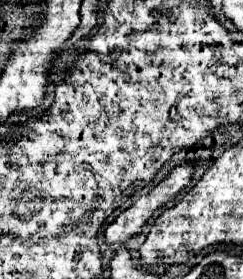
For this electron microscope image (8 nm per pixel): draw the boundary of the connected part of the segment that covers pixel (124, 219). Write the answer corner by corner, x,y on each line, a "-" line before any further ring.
193,163
175,167
167,179
163,179
155,189
151,189
151,193
139,197
127,211
123,211
111,225
107,225
105,243
127,243
133,235
137,235
157,209
165,207
165,203
169,203
183,187
189,185
193,169

